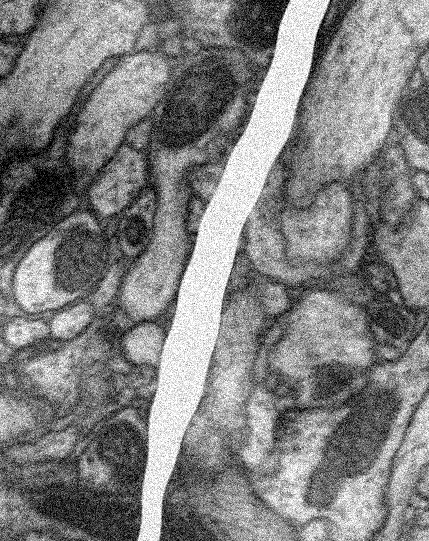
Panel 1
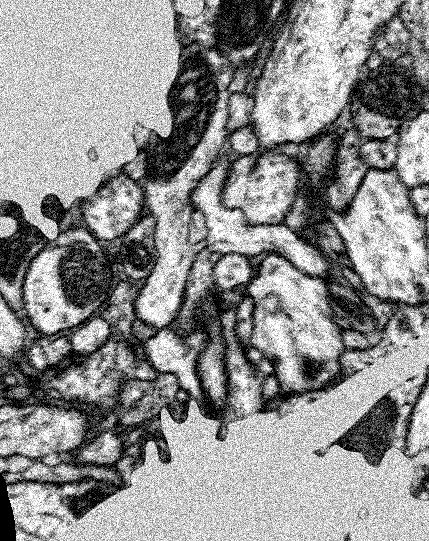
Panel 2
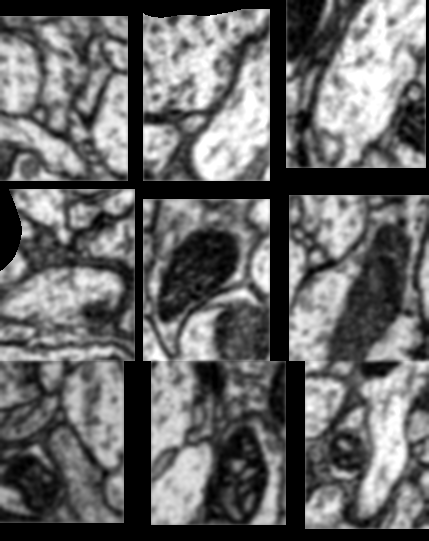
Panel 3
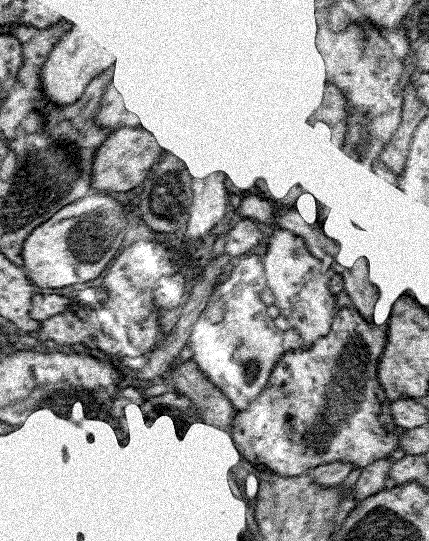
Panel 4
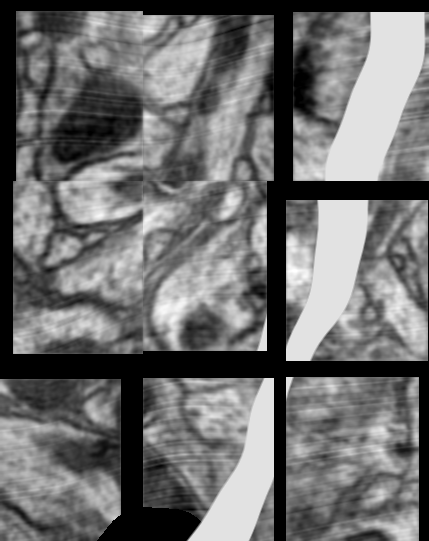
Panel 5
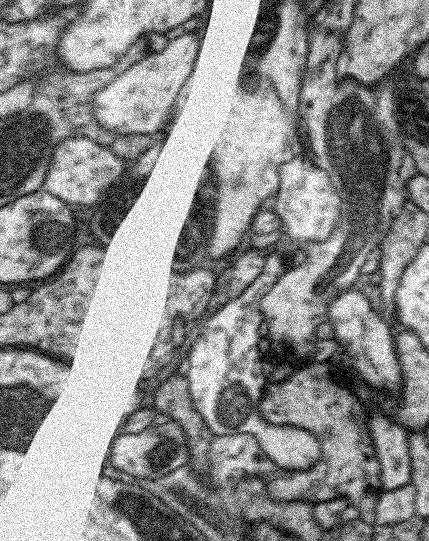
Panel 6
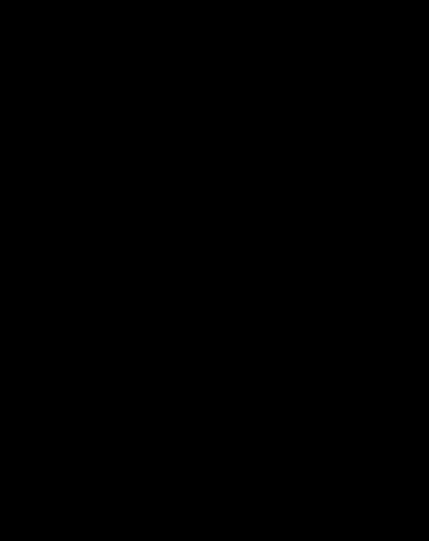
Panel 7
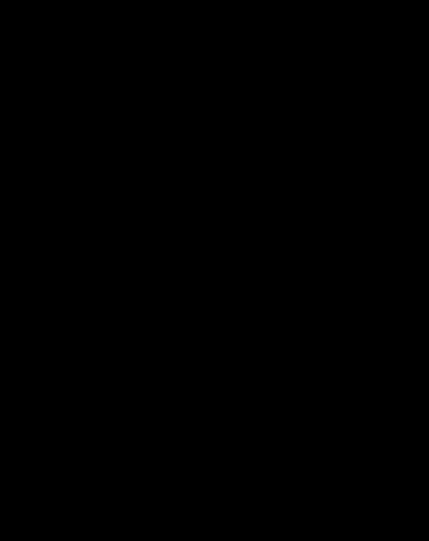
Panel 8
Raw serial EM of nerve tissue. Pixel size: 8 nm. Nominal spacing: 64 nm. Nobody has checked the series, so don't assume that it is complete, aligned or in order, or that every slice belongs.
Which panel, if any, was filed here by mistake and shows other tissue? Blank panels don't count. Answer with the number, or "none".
none

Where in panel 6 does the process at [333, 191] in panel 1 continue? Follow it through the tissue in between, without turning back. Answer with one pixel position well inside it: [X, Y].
[308, 202]

